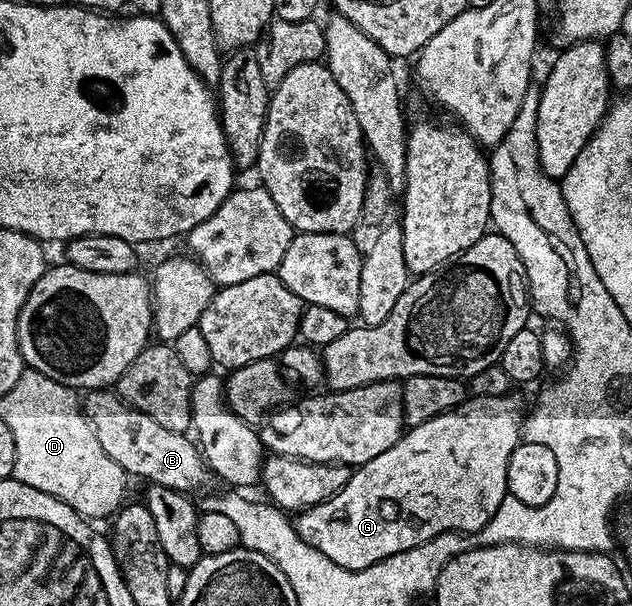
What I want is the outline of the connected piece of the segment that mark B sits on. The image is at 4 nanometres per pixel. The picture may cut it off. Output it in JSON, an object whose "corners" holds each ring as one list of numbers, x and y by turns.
{"corners":[[110,389,85,392,84,410,100,445,104,445,104,453,108,453,108,457,112,457,112,461,116,461,116,465,120,465,127,476,134,478,135,475,138,479,146,479,147,484,164,485,168,489,176,489,183,493,198,491,205,485,206,479,202,476,202,471,207,470,206,461,202,457,197,442,189,434,164,429,164,425,152,421,148,413,140,413,136,408,129,407,117,393]]}

